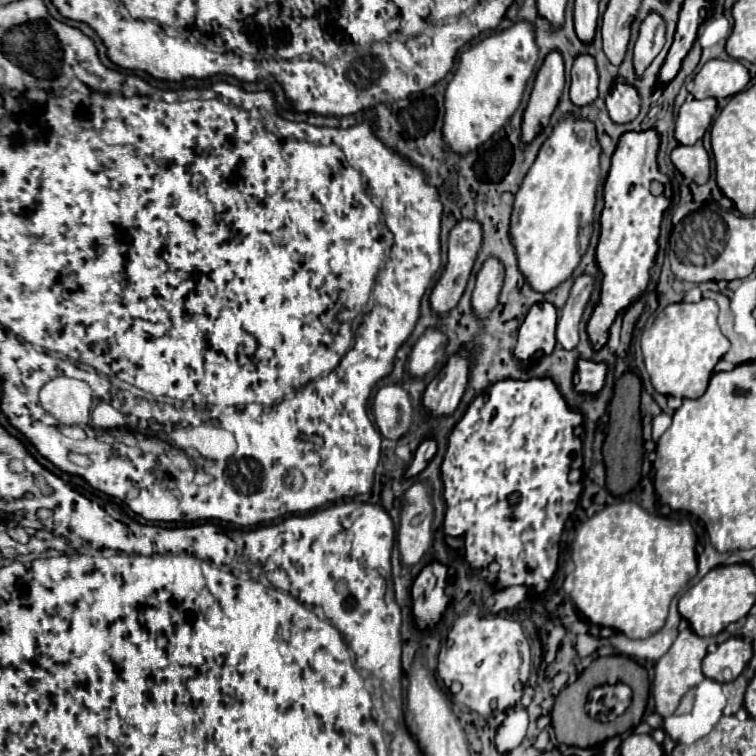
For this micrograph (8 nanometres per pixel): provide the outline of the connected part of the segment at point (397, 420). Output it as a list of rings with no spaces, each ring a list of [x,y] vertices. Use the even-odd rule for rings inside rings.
[[[398,385],[380,387],[374,395],[372,415],[386,439],[400,439],[412,421],[410,395]]]

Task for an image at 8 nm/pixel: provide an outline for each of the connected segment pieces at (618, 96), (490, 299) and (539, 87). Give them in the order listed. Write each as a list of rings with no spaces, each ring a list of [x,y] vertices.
[[[618,79],[606,97],[606,107],[608,107],[610,119],[614,123],[624,125],[624,123],[630,123],[636,119],[636,115],[640,111],[640,97],[634,87],[630,87],[630,85],[622,83],[622,79]]]
[[[488,259],[478,277],[476,277],[476,287],[472,293],[472,309],[476,319],[486,319],[494,307],[498,305],[498,293],[502,289],[504,281],[504,269],[498,259]]]
[[[552,51],[538,75],[536,75],[536,83],[528,101],[528,107],[524,111],[524,119],[522,119],[522,133],[520,133],[520,141],[524,145],[532,143],[534,137],[538,133],[542,133],[542,129],[548,125],[550,115],[554,113],[556,105],[558,105],[558,97],[564,89],[564,61],[562,55]]]

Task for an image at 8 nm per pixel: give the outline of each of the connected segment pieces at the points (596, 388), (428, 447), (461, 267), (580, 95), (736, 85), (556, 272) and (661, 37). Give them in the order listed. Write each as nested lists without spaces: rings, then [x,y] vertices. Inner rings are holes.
[[[578,361],[578,381],[574,381],[574,387],[582,395],[596,395],[604,387],[606,377],[606,365],[604,363],[592,363],[592,361]]]
[[[426,439],[418,449],[416,449],[416,455],[414,455],[414,461],[412,461],[412,465],[408,467],[408,471],[406,471],[406,479],[414,479],[414,477],[418,477],[424,469],[426,469],[426,465],[428,465],[428,461],[432,459],[436,455],[436,443],[432,441],[432,439]]]
[[[460,221],[452,233],[450,233],[450,239],[448,239],[448,263],[446,263],[446,269],[444,273],[440,275],[436,287],[432,289],[430,293],[430,307],[432,311],[438,315],[438,317],[444,317],[448,315],[448,311],[452,311],[456,307],[456,303],[460,301],[464,289],[466,289],[466,283],[468,283],[468,277],[470,277],[470,271],[472,271],[472,265],[474,265],[474,259],[480,251],[480,245],[482,245],[482,229],[480,229],[480,223],[476,221]]]
[[[580,55],[572,65],[570,101],[576,107],[590,105],[598,97],[598,73],[596,63],[590,55]]]
[[[712,59],[694,77],[692,95],[696,99],[706,99],[706,97],[726,99],[740,93],[748,85],[748,81],[750,81],[748,69],[740,61]]]
[[[564,117],[540,147],[534,165],[524,177],[522,187],[516,193],[510,221],[510,239],[516,249],[518,267],[536,293],[550,293],[552,289],[562,285],[568,277],[572,277],[574,269],[582,259],[582,253],[586,253],[592,235],[598,175],[600,175],[600,145],[596,141],[594,125],[588,121],[578,121],[574,117]]]
[[[652,11],[640,25],[640,35],[634,45],[634,71],[638,77],[650,67],[666,45],[666,21],[660,13]]]

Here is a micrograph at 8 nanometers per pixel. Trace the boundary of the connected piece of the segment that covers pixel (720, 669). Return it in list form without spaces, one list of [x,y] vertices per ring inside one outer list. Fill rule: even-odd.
[[[730,637],[720,643],[714,653],[708,653],[702,661],[702,673],[718,683],[733,681],[752,659],[752,645],[740,637]]]

